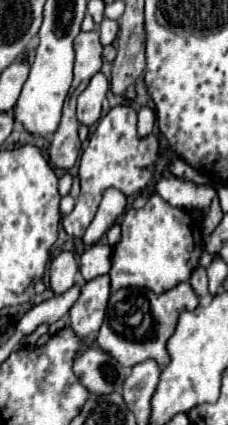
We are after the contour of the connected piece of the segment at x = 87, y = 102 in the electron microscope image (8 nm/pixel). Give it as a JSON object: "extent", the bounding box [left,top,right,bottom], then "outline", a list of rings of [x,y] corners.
{"extent":[77,73,109,125],"outline":[[[95,73],[85,87],[85,91],[77,97],[77,119],[81,125],[95,125],[101,115],[103,99],[109,91],[109,81],[103,73]]]}

